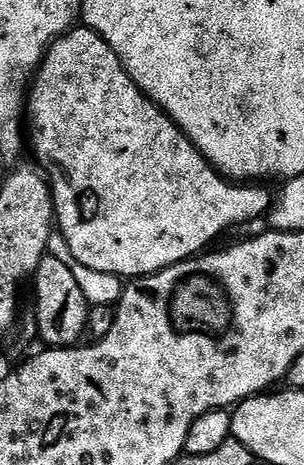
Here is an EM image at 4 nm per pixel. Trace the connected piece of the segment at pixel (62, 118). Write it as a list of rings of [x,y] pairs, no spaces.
[[[84,27],[69,29],[49,46],[43,57],[27,94],[27,141],[30,146],[33,144],[33,153],[38,161],[36,164],[47,174],[49,189],[53,193],[55,225],[71,247],[75,259],[92,271],[109,272],[122,279],[149,277],[152,273],[158,273],[175,263],[188,261],[189,258],[206,252],[212,246],[209,244],[220,233],[225,233],[236,225],[245,225],[256,217],[264,218],[275,200],[274,194],[269,194],[260,184],[234,183],[222,177],[210,165],[209,160],[189,142],[182,129],[129,78],[123,63],[119,63],[119,55],[111,51],[108,43],[95,31]]]

